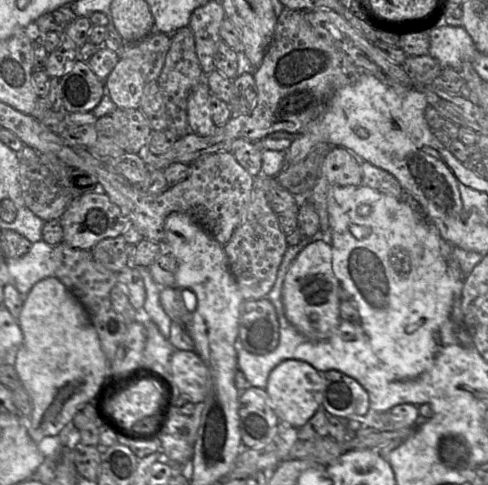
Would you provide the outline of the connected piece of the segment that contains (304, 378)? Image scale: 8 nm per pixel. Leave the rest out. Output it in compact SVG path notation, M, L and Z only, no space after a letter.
M287 359L279 363L271 371L265 390L270 399L270 406L280 422L295 428L304 426L317 411L322 409L322 374L305 361Z

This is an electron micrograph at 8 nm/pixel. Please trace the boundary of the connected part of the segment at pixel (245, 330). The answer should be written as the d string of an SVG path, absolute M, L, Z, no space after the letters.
M269 299L244 301L239 319L242 347L253 354L268 354L277 347L279 338L277 313Z

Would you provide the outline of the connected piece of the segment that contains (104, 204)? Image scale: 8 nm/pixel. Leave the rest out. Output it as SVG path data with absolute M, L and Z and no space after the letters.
M90 192L81 197L74 197L66 211L60 217L63 229L62 242L72 248L91 250L99 241L106 238L115 238L121 235L130 226L120 208L102 192Z

